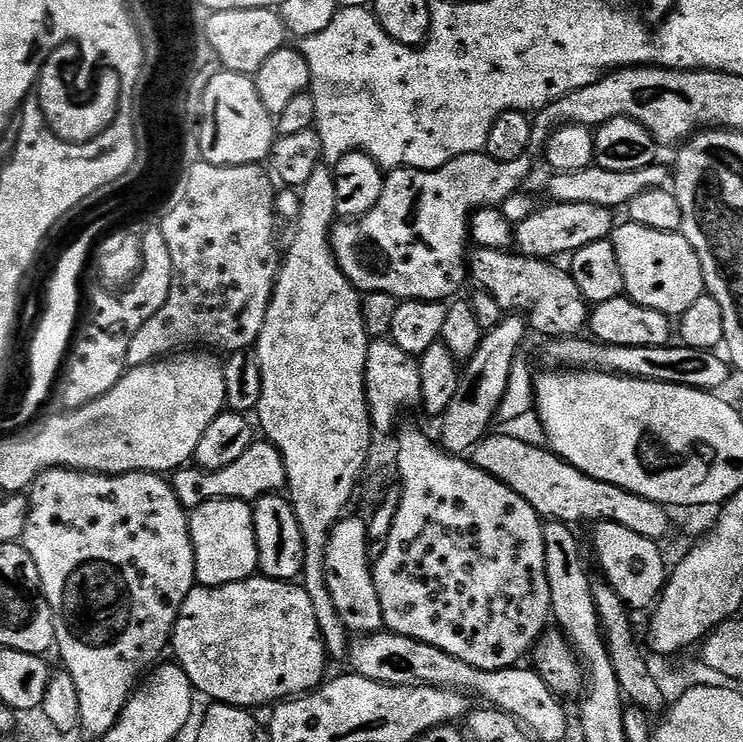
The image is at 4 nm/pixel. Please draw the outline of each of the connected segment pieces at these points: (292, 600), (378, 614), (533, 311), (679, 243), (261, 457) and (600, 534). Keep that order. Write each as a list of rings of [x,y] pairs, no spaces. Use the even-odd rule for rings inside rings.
[[[263,574],[251,576],[249,580],[243,580],[242,582],[230,582],[221,588],[201,588],[199,586],[193,588],[186,598],[186,602],[182,602],[182,610],[178,614],[176,625],[172,631],[170,652],[176,655],[173,656],[175,663],[179,664],[182,671],[190,678],[193,689],[197,693],[205,692],[209,696],[207,698],[209,701],[218,704],[233,704],[235,708],[247,708],[249,710],[257,710],[256,708],[262,707],[263,704],[272,706],[279,701],[295,698],[319,688],[326,680],[324,667],[330,664],[328,651],[324,649],[324,639],[320,637],[318,618],[314,618],[314,605],[311,604],[310,598],[303,587],[296,582],[272,580],[269,576]]]
[[[348,519],[337,520],[328,536],[328,545],[324,551],[326,586],[349,633],[371,636],[373,632],[379,632],[384,628],[384,619],[382,602],[378,602],[378,590],[372,577],[373,565],[368,560],[368,526],[363,519],[361,521]]]
[[[476,248],[467,257],[471,283],[476,283],[477,289],[487,292],[496,300],[498,306],[508,314],[526,314],[527,323],[531,331],[537,332],[543,338],[576,338],[580,331],[588,328],[590,305],[578,290],[578,282],[574,282],[571,271],[555,268],[555,263],[546,260],[529,260],[512,250],[498,248]]]
[[[620,222],[613,228],[610,239],[618,254],[618,266],[622,266],[624,291],[628,299],[635,304],[641,304],[650,310],[658,310],[670,318],[679,318],[686,310],[690,310],[693,302],[698,302],[698,298],[705,295],[704,275],[698,262],[698,254],[694,254],[690,242],[686,242],[686,238],[680,232],[650,230],[646,226]]]
[[[254,442],[242,454],[242,458],[230,462],[230,466],[222,466],[222,470],[205,472],[203,468],[185,466],[171,473],[170,483],[176,491],[178,502],[189,510],[202,506],[211,500],[247,500],[255,502],[262,496],[279,493],[288,483],[284,459],[273,445],[267,442]]]
[[[599,522],[595,528],[596,537],[592,544],[596,547],[596,560],[604,571],[601,572],[603,579],[608,581],[629,609],[651,609],[659,600],[666,583],[661,545],[650,538],[642,538],[642,534],[634,534],[634,530],[626,530],[626,526],[618,526],[618,522]]]

